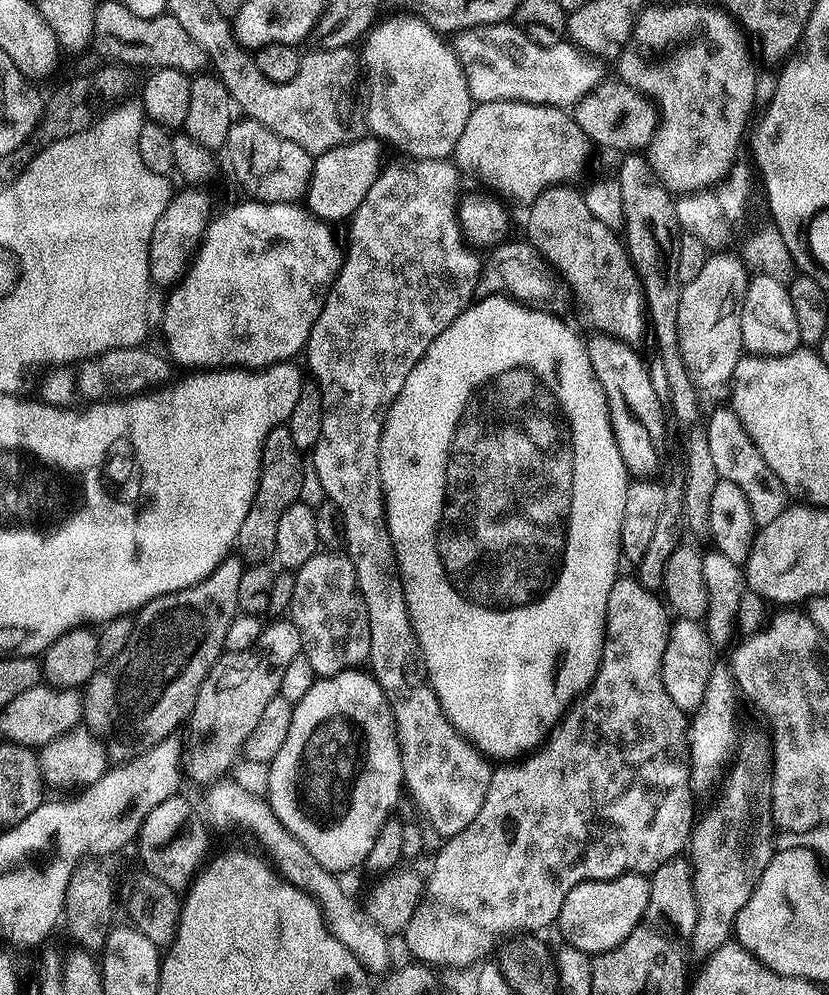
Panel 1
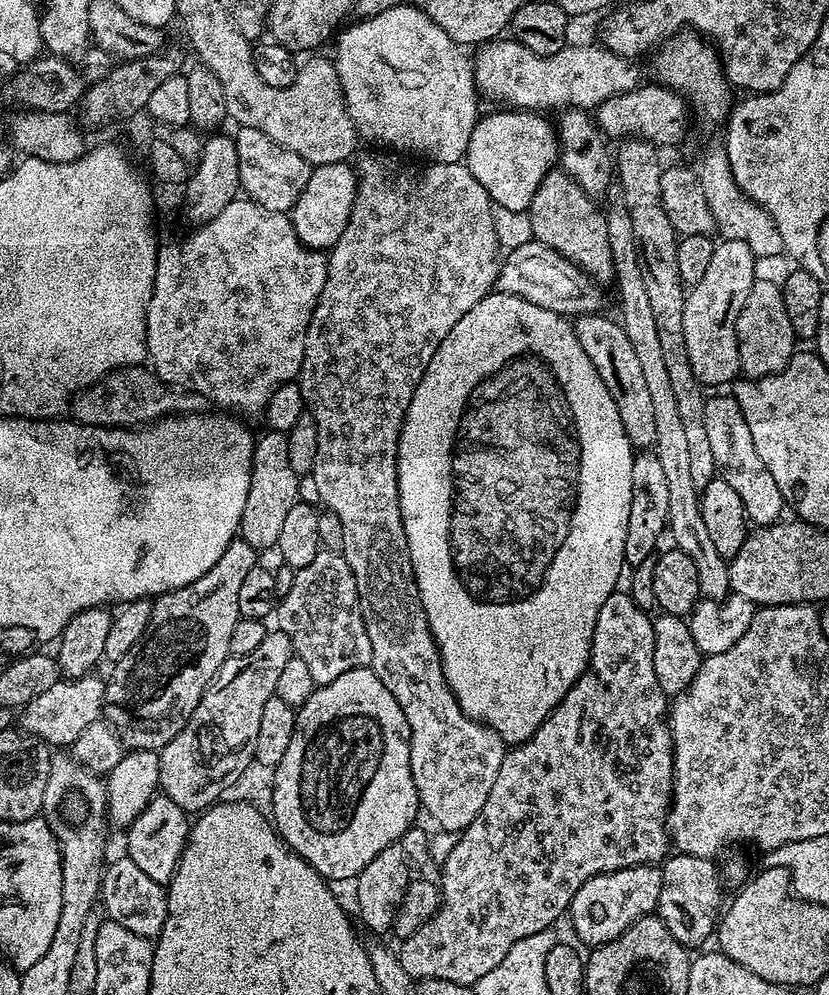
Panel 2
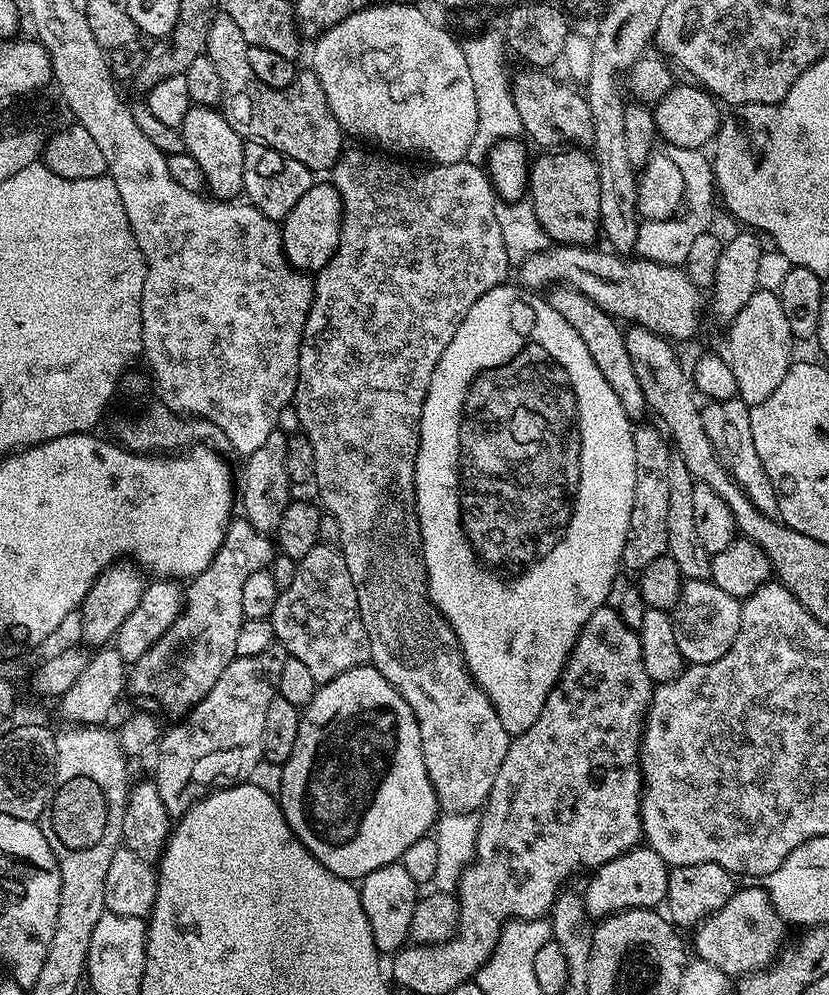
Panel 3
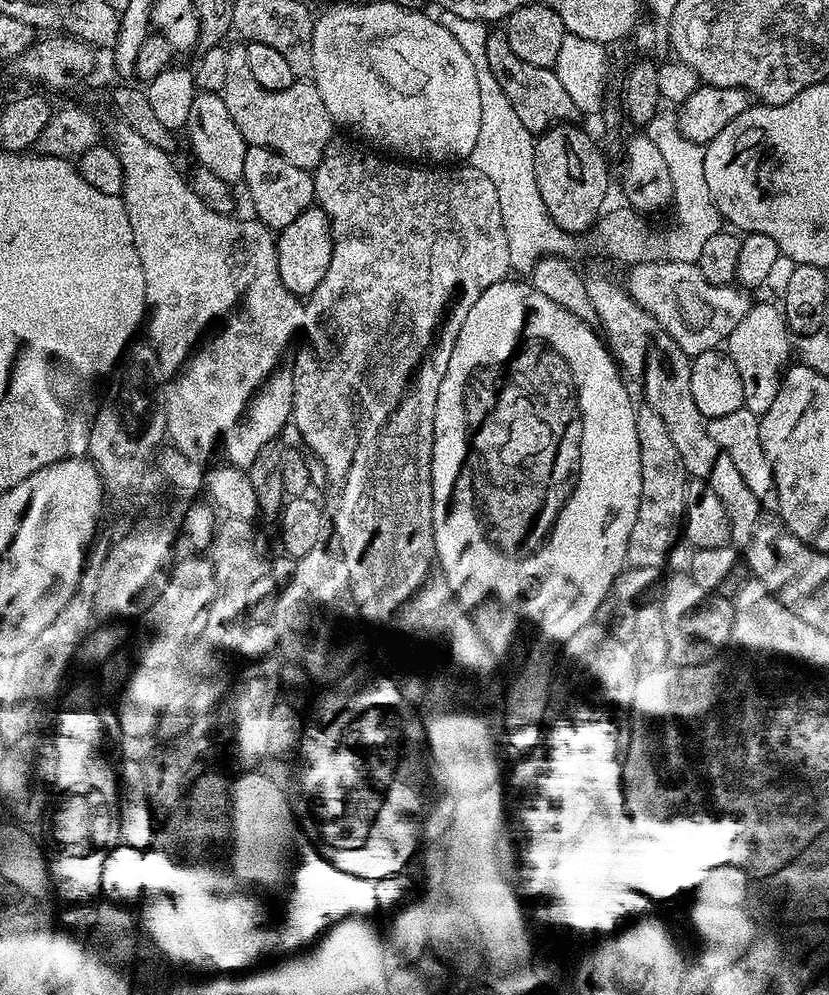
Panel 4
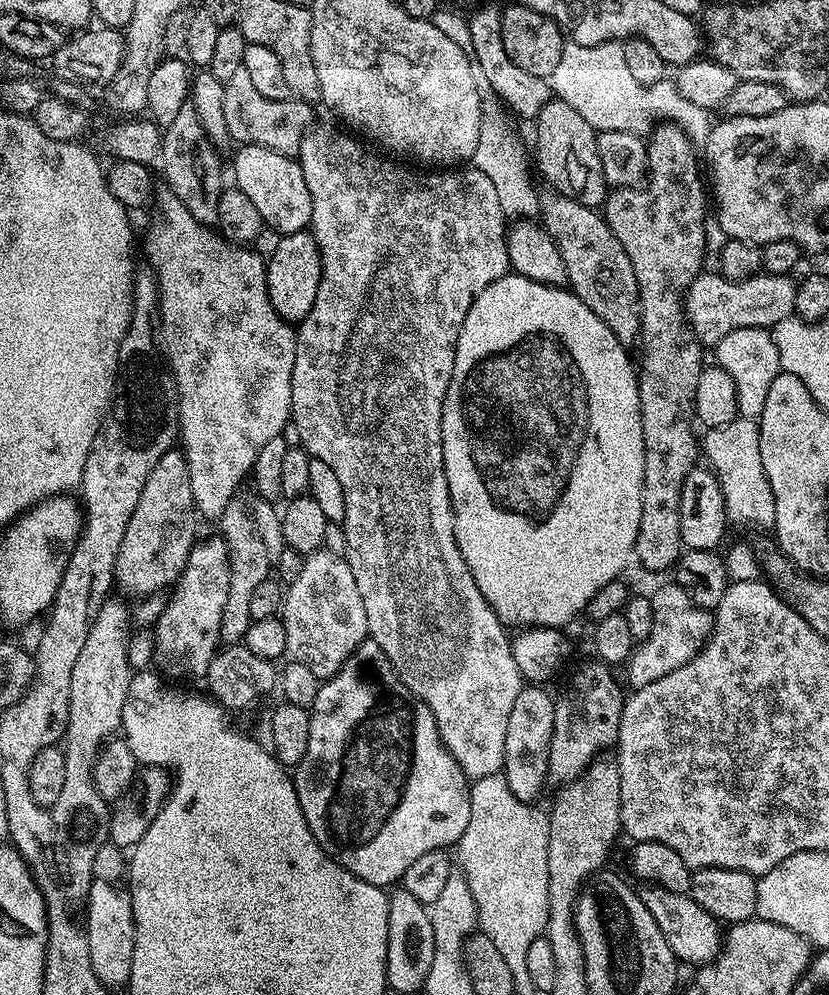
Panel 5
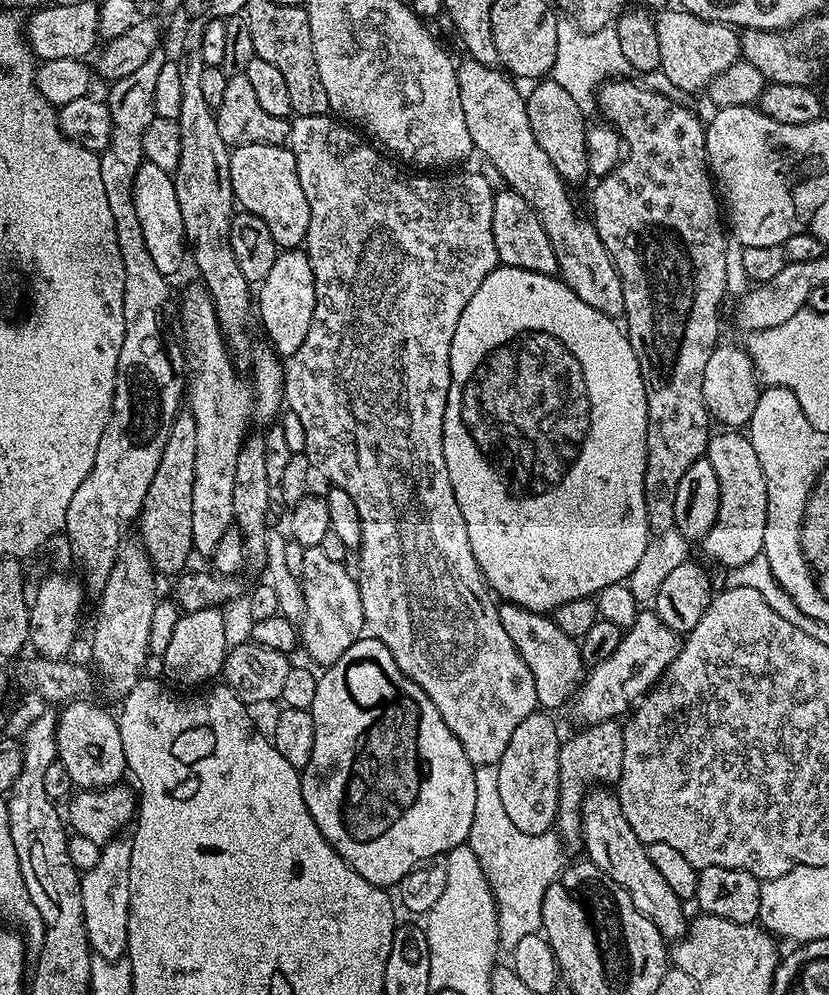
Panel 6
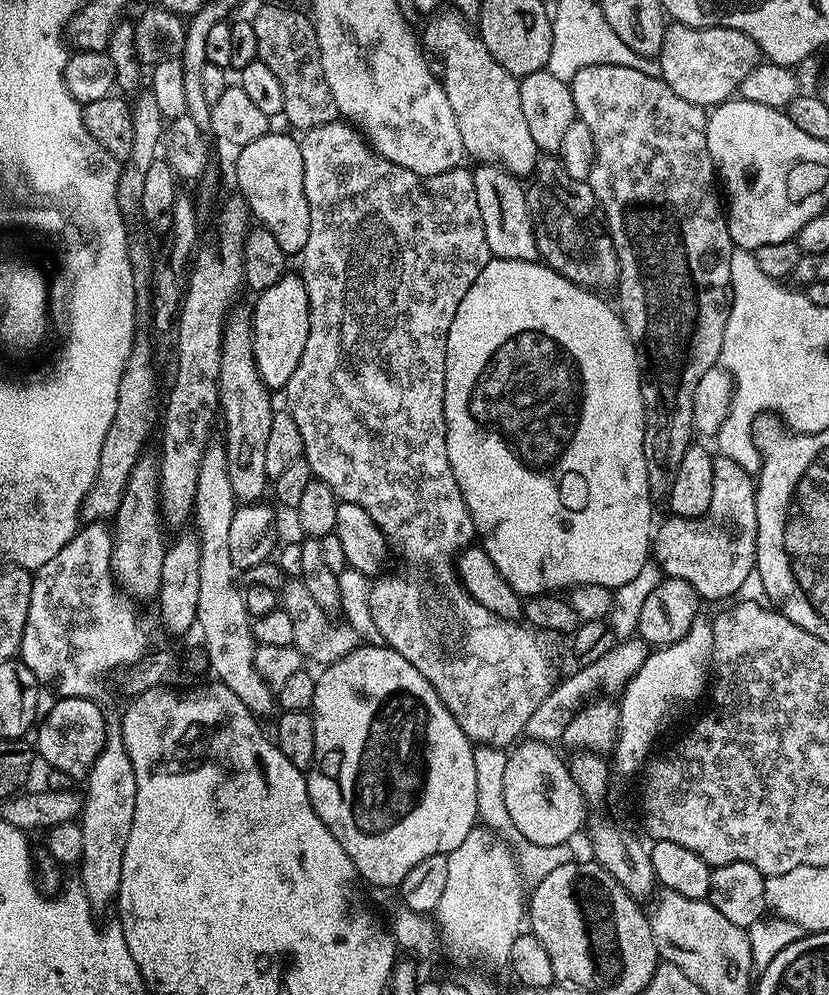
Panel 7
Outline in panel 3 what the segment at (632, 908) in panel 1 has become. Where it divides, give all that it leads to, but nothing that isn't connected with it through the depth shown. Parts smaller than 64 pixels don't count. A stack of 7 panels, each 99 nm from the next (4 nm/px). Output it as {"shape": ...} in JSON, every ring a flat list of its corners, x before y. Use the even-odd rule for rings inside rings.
{"shape":[[631,848,589,875,592,877,589,878,588,885,582,888,584,908,592,918,613,916,615,912,625,912,628,908,655,909,665,903,668,895,669,871,669,864,653,848]]}

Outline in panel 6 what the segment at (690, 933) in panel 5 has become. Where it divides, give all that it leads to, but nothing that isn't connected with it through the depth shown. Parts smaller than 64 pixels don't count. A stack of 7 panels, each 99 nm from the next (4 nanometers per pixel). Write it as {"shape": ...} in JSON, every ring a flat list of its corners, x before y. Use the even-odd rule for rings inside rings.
{"shape":[[604,786,589,791,584,797,581,815,584,817,582,848,588,851,585,852,587,859,598,866,598,870,610,874,610,878,614,878,614,882,618,882,622,890,630,894,630,902,634,902,638,914,650,918,650,922,658,926,665,941,679,940,686,931,685,905,676,897,674,890,670,890,662,874,658,874,654,862,650,862,646,845,640,841,638,834,634,834,630,822,626,822,622,814,619,795]]}

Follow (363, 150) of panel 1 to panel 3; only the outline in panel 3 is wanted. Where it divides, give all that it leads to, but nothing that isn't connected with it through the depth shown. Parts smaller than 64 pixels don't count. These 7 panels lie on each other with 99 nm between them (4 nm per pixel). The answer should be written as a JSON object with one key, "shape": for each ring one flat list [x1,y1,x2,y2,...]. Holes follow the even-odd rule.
{"shape":[[314,182,298,202,294,210,285,216,280,229,284,240,284,257,293,268,305,273,315,274,330,262,334,250,340,241,340,220,344,217,344,204,340,200,340,191,331,182]]}

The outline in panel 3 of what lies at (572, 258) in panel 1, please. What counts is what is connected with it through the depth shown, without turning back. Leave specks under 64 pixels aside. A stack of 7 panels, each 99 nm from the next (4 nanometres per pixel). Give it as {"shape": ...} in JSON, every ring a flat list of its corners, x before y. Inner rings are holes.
{"shape":[[583,151,548,152,531,161,527,191,530,203,548,235,549,241,560,246,591,245,595,236,601,235,600,186,595,159,583,156]]}

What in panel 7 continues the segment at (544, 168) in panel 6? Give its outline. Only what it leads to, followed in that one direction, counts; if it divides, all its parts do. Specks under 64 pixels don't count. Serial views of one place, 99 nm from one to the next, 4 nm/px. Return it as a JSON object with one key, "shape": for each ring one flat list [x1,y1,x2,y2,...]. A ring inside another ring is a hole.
{"shape":[[455,10,441,11,433,15,432,20,424,28,422,44,429,53,440,56,444,63,442,71,442,83,446,90,446,98,450,104,450,110,454,112,454,122,458,124,458,134,462,134,462,146,469,157,473,156,476,162,498,164,512,173,517,178,525,178,536,168,536,156,538,149,534,137,530,134,530,126,526,126,526,117,522,114,522,100,520,98,520,81,511,76,497,60,486,50,479,35,471,27,467,28,465,17]]}

